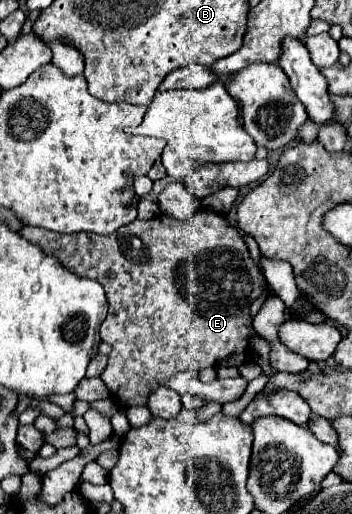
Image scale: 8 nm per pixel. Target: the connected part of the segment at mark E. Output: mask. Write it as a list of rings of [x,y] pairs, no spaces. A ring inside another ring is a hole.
[[[208,208],[196,210],[188,220],[170,216],[156,216],[146,222],[136,220],[110,236],[88,232],[56,234],[36,226],[26,226],[20,234],[28,242],[40,246],[44,254],[56,256],[72,274],[98,280],[104,286],[110,308],[100,326],[100,338],[112,346],[112,352],[100,378],[108,386],[112,398],[122,404],[122,410],[146,406],[148,396],[178,372],[200,372],[218,366],[232,354],[252,354],[250,342],[256,338],[256,330],[252,328],[250,304],[260,296],[274,296],[240,234],[222,214]]]

